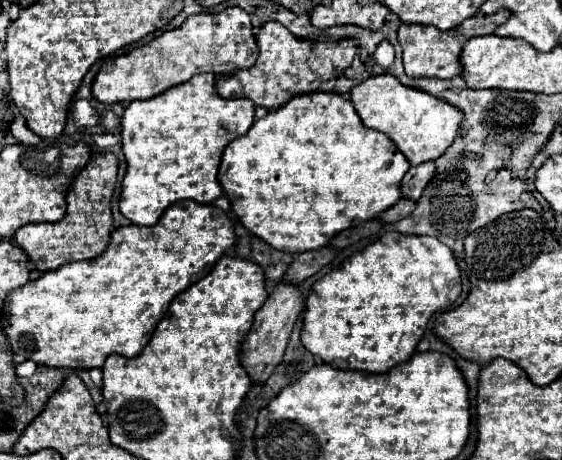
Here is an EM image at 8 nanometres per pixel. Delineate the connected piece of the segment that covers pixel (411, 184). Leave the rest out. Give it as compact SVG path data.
M422 163L418 167L410 167L402 179L402 195L406 199L418 201L422 195L422 189L428 185L432 173L434 173L434 163Z

